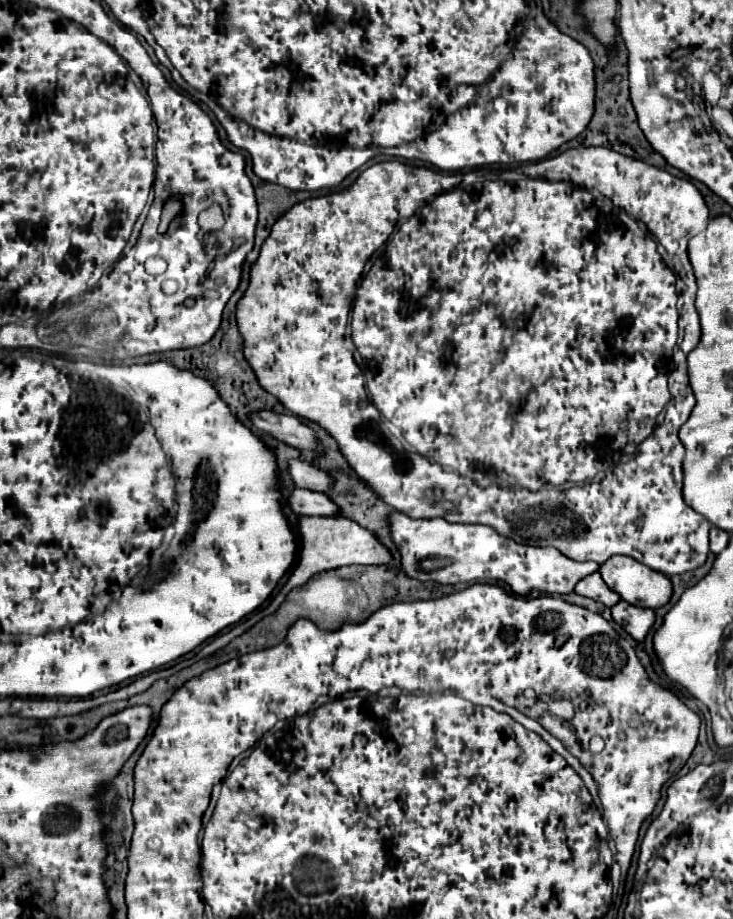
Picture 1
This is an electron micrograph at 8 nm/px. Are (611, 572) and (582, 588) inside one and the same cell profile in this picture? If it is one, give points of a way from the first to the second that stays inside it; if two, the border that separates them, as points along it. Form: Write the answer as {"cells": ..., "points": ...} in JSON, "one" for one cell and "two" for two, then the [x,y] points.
{"cells":"two","points":[[598,572],[601,574],[603,581],[605,581],[605,583],[607,584],[607,587],[615,591],[615,593],[618,593],[621,596],[622,600]]}

